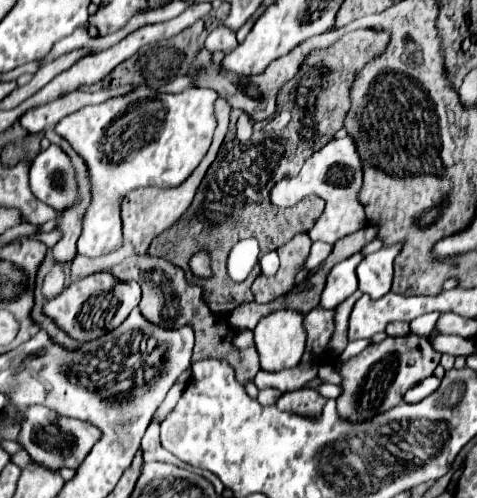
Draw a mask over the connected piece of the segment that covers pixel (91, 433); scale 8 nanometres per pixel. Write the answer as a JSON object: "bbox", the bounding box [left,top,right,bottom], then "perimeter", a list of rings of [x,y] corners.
{"bbox":[19,406,101,468],"perimeter":[[[31,406],[27,410],[27,420],[23,422],[19,442],[25,446],[25,450],[47,468],[77,468],[81,460],[89,454],[89,450],[99,442],[101,430],[93,424],[83,424],[81,420],[59,416],[57,412],[43,408],[43,406]]]}

